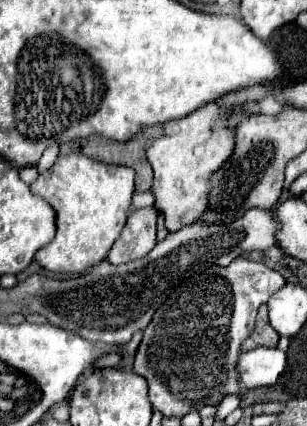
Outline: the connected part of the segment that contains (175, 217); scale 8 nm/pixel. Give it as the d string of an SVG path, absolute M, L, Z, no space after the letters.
M210 102L184 118L164 124L164 136L148 148L148 162L154 170L150 192L156 196L156 210L162 212L170 232L196 222L208 208L210 176L224 166L234 154L234 128L228 126L228 116L218 104Z

